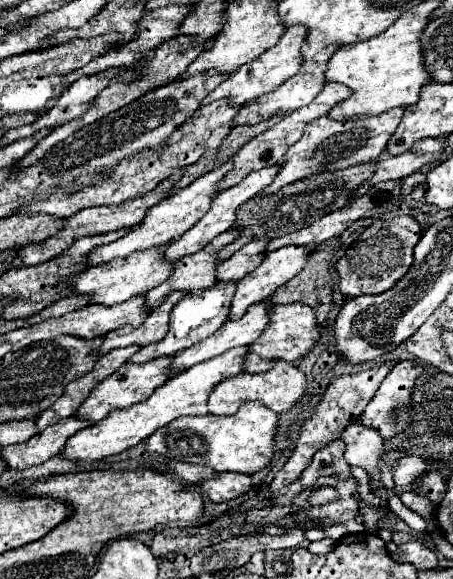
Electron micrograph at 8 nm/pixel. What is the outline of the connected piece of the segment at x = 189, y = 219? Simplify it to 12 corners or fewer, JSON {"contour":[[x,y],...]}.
{"contour":[[231,168],[199,176],[153,206],[141,226],[91,252],[87,264],[127,258],[185,234]]}

